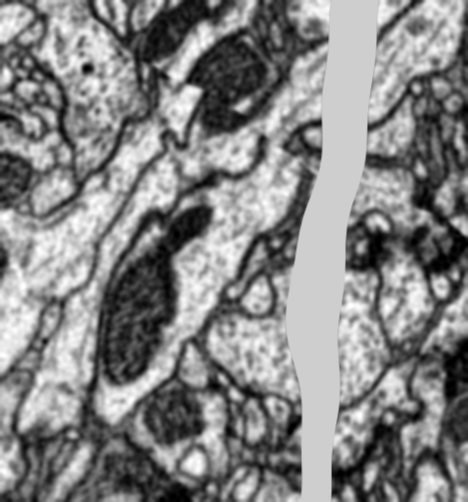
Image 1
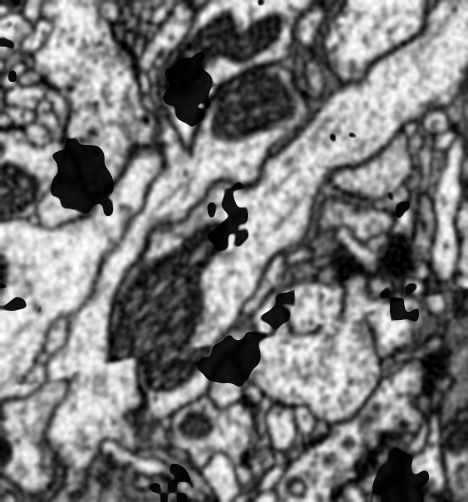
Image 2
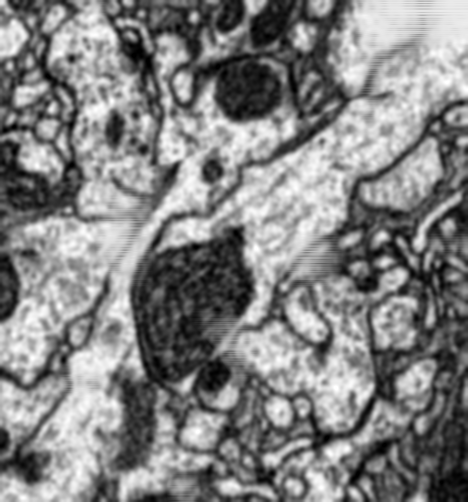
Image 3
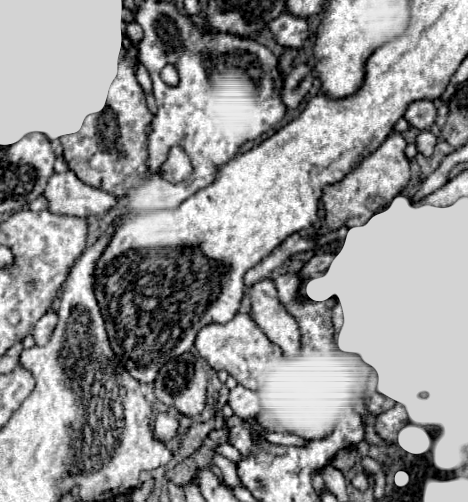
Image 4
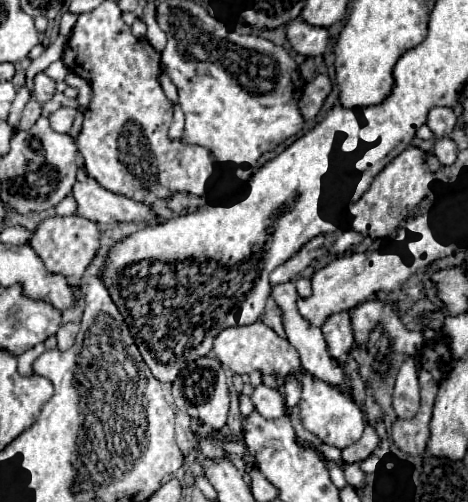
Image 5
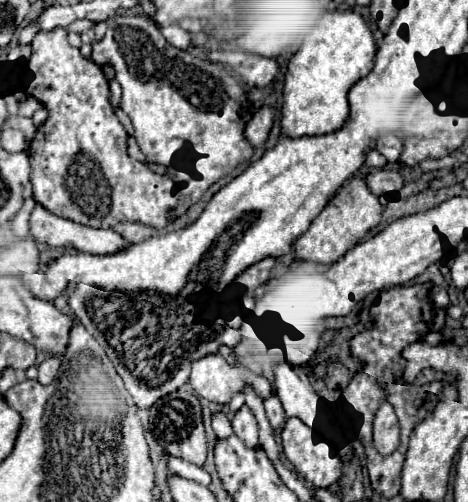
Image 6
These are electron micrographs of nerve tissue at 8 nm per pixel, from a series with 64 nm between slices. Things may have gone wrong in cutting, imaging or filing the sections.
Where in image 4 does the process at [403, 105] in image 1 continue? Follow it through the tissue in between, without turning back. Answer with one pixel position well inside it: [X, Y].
[383, 176]

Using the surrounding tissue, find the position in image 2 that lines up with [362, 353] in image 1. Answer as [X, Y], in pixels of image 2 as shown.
[350, 365]

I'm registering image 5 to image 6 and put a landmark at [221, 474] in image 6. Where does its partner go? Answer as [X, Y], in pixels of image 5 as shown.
[243, 440]

